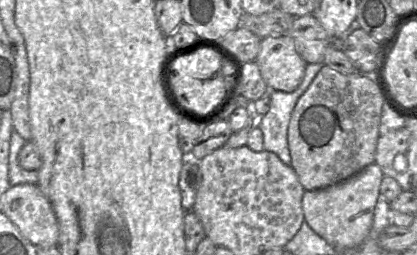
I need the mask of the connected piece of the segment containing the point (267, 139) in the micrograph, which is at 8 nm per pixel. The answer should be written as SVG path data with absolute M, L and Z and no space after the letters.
M307 63L302 82L292 92L269 90L269 111L263 116L254 117L257 118L257 125L263 133L264 150L275 153L288 166L291 166L291 155L287 131L292 111L323 65Z

